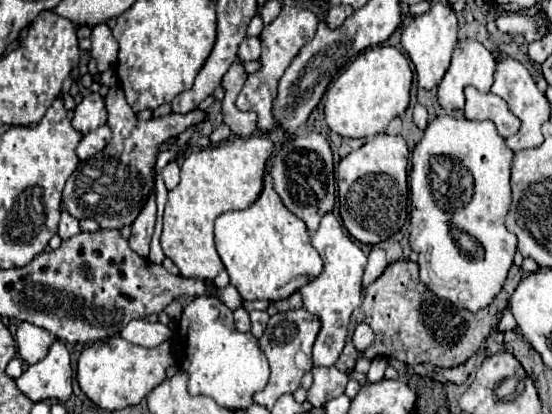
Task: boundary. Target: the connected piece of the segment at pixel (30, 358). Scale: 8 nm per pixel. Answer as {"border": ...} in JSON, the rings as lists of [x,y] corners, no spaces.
{"border":[[[24,321],[24,323],[18,325],[16,343],[18,343],[20,357],[28,365],[34,365],[34,363],[38,363],[40,359],[46,357],[50,345],[54,343],[54,337],[46,329],[40,329],[40,327]]]}

